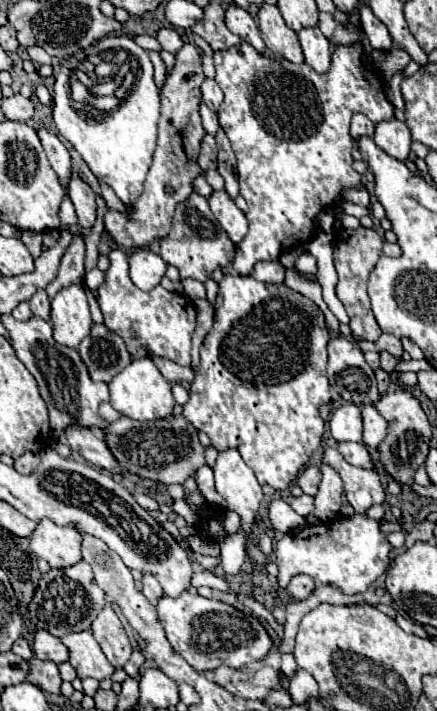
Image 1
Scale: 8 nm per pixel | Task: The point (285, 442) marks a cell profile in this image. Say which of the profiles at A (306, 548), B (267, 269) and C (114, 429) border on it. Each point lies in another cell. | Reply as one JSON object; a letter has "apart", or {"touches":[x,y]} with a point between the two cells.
{"A":"apart","B":{"touches":[264,281]},"C":{"touches":[189,422]}}

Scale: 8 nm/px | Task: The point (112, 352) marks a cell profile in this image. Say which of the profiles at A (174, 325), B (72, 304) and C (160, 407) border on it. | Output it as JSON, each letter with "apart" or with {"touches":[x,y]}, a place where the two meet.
{"A":{"touches":[119,337]},"B":{"touches":[85,336]},"C":{"touches":[120,371]}}

